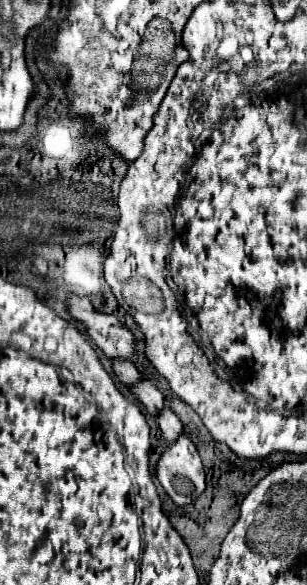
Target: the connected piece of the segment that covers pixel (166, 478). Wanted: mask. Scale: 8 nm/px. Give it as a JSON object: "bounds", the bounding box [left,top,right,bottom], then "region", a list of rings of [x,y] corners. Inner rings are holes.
{"bounds":[155,433,205,505],"region":[[[185,433],[161,453],[155,471],[175,505],[193,503],[205,491],[205,471],[199,453]]]}

